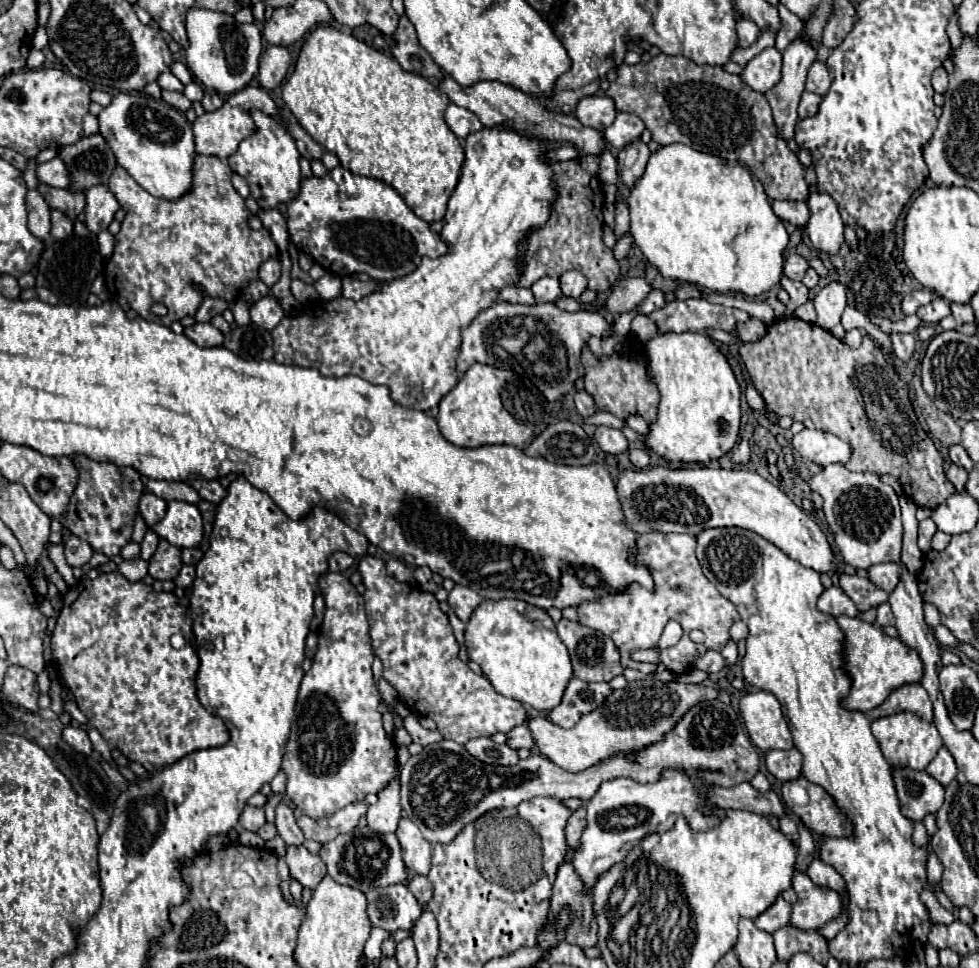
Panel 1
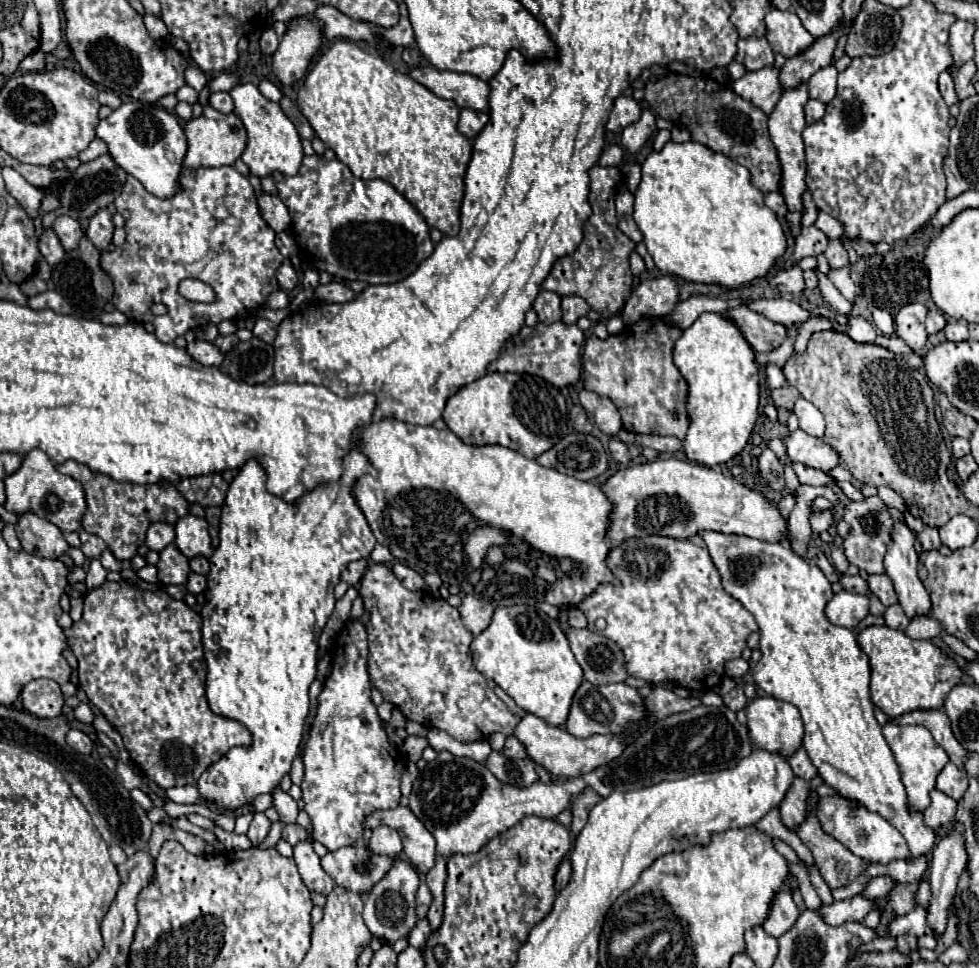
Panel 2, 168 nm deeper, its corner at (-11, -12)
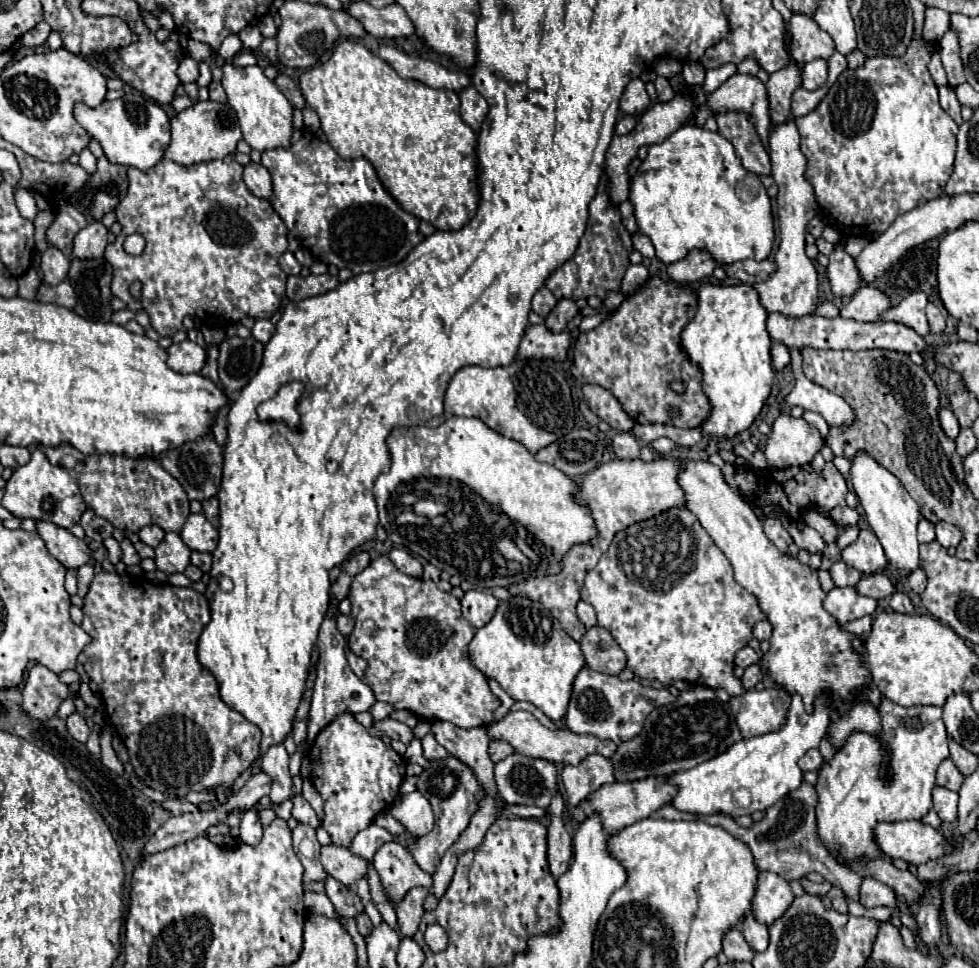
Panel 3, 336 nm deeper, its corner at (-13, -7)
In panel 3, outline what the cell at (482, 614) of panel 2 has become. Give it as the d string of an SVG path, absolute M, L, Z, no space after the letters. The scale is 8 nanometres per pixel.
M469 590L465 592L463 600L461 600L461 610L465 620L473 626L473 628L483 628L495 614L497 608L497 600L493 594L485 594L479 590Z

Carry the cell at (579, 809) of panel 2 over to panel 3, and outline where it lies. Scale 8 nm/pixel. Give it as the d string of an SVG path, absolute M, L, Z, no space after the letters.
M599 754L587 756L587 760L583 760L579 766L565 766L561 778L569 808L577 808L595 790L615 782L611 776L611 762Z

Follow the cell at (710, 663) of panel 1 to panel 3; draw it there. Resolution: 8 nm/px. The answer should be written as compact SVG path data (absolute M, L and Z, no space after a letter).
M749 646L741 648L741 650L735 654L735 664L737 664L737 666L741 666L741 668L747 668L747 666L755 664L757 660L759 660L759 658L757 658L755 650L751 650Z

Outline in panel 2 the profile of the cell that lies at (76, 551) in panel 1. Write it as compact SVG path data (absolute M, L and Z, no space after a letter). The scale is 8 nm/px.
M85 529L79 531L79 537L81 537L81 549L87 559L95 559L101 555L101 551L107 549L107 545L105 545L105 541L101 541L101 537L97 537L93 533L85 533Z

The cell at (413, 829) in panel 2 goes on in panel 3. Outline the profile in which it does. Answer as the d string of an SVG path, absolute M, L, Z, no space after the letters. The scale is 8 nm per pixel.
M417 790L411 794L401 794L391 806L391 814L405 826L405 832L409 832L413 838L427 836L435 824L431 806L423 796L419 796Z

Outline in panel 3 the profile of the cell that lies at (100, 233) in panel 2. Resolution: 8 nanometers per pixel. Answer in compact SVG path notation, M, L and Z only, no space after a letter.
M91 222L87 224L73 242L73 256L79 256L81 260L85 258L103 258L103 250L107 246L107 234L109 230L101 222Z

